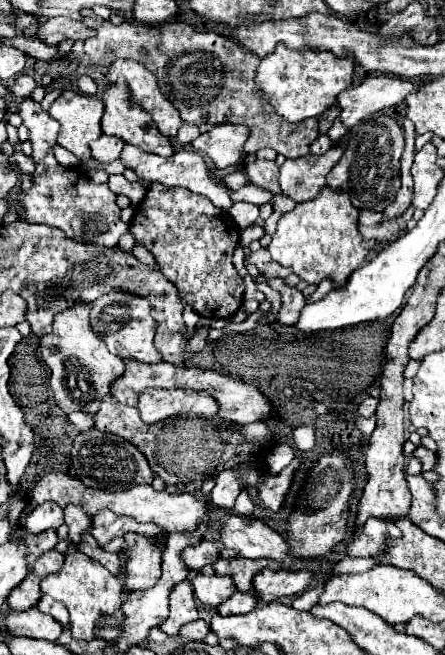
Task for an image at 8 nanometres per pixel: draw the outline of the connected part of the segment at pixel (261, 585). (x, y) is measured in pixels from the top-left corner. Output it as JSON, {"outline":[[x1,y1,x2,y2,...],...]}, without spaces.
{"outline":[[301,567,301,569,297,569,297,573,289,573,285,569,281,569,281,571,263,569,253,579,253,589,265,603,271,603,281,597,299,595,299,593,307,591,311,587,313,579,315,579,315,573,311,567]]}

